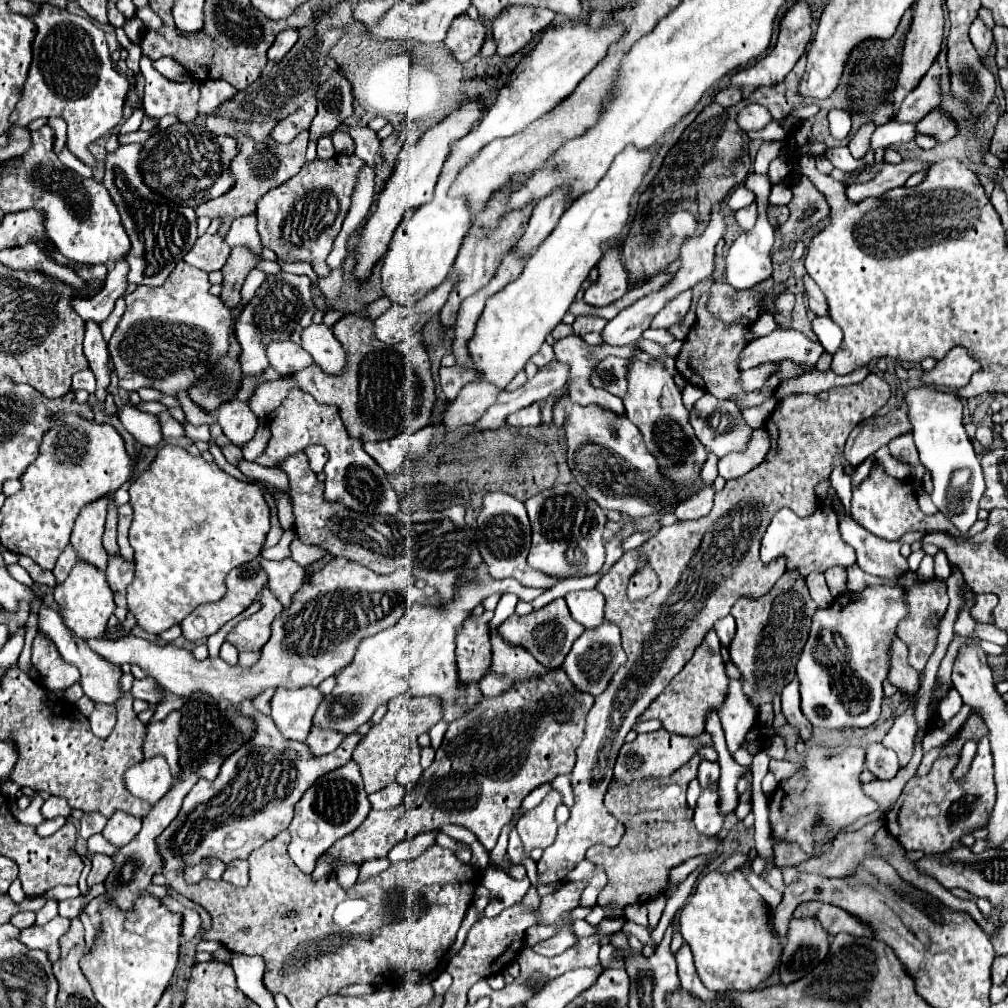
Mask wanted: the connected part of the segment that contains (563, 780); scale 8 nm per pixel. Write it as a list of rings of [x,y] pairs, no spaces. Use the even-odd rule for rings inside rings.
[[[559,775],[550,784],[563,795],[564,804],[568,808],[572,807],[574,795],[570,783],[570,775]]]

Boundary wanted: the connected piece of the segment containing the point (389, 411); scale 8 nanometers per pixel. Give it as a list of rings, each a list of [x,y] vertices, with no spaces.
[[[348,315],[346,319],[338,321],[334,325],[334,337],[338,339],[338,343],[342,343],[346,347],[346,359],[350,359],[350,363],[346,363],[346,373],[344,375],[326,375],[326,371],[322,371],[318,365],[310,365],[304,371],[294,373],[292,377],[284,377],[280,381],[268,381],[264,385],[260,385],[254,393],[249,403],[251,410],[259,418],[265,418],[276,407],[280,406],[282,401],[287,397],[289,388],[300,387],[302,391],[310,393],[318,403],[328,403],[340,409],[342,421],[346,431],[360,439],[360,441],[382,441],[382,439],[392,439],[394,435],[402,433],[402,431],[418,431],[422,427],[426,427],[430,423],[432,417],[432,405],[434,405],[434,381],[430,375],[430,359],[426,349],[420,343],[420,337],[410,337],[406,341],[402,341],[400,345],[384,345],[378,339],[374,339],[374,323],[362,315]]]

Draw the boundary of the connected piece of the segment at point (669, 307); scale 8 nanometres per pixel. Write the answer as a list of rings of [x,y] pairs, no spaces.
[[[690,289],[690,291],[684,291],[682,295],[676,295],[676,297],[670,299],[670,303],[666,303],[666,307],[652,319],[652,327],[668,329],[668,327],[672,327],[674,323],[682,321],[684,315],[686,315],[688,309],[690,309],[690,303],[692,303],[692,289]]]

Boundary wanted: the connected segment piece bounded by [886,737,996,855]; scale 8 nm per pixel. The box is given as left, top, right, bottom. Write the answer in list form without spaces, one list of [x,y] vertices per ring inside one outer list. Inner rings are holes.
[[[986,737],[978,741],[978,753],[966,779],[956,781],[952,769],[958,757],[940,757],[934,761],[932,769],[924,777],[912,777],[902,795],[898,797],[894,809],[886,815],[888,831],[902,843],[906,851],[924,851],[926,855],[948,851],[962,835],[972,833],[986,825],[988,815],[996,801],[992,751]]]

